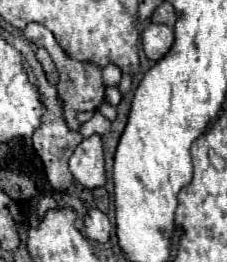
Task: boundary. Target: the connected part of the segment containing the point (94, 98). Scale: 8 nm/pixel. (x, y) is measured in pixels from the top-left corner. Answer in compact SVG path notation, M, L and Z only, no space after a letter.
M27 24L27 28L23 30L25 38L35 44L35 46L45 46L45 50L49 52L51 60L55 62L57 70L59 70L59 84L57 84L57 90L59 90L59 96L65 100L63 104L63 112L65 112L65 118L67 118L67 124L73 128L73 130L79 130L79 122L75 118L77 112L85 112L85 110L97 110L97 106L103 102L103 92L105 92L105 86L103 86L103 80L101 80L101 68L95 66L95 64L89 64L89 62L79 62L79 60L73 60L71 56L67 56L61 46L57 44L55 36L41 24Z

